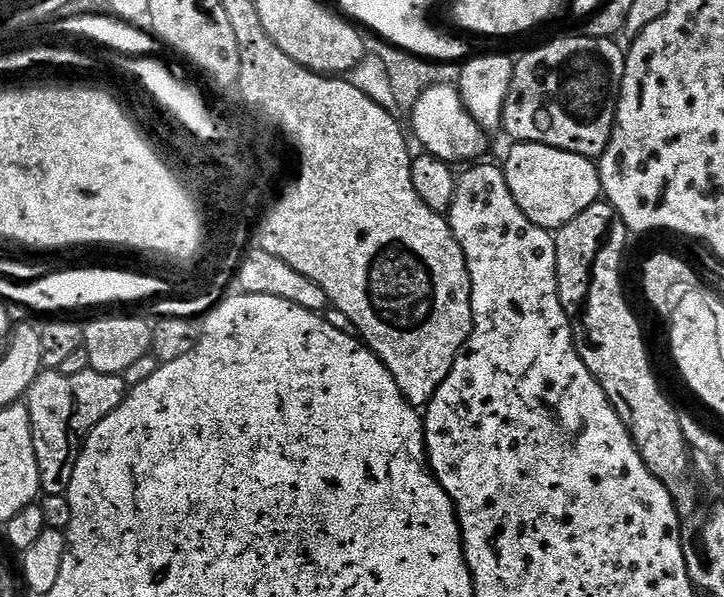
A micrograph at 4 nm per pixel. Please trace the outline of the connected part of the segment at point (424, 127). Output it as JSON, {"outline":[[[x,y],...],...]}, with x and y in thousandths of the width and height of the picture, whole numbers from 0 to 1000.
{"outline":[[[609,137],[588,149],[577,164],[575,176],[566,183],[566,194],[569,214],[575,219],[581,245],[586,246],[581,250],[590,260],[602,261],[622,276],[635,278],[642,271],[662,270],[667,263],[663,260],[674,248],[675,223],[663,214],[660,204],[655,204],[655,198],[638,171],[634,146],[623,139]]]}

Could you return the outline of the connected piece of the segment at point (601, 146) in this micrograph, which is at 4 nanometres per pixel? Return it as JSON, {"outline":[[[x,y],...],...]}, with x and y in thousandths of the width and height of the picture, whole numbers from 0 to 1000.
{"outline":[[[811,57],[773,60],[727,89],[720,101],[714,99],[704,157],[699,157],[695,219],[702,219],[709,228],[706,233],[720,241],[747,241],[787,258],[827,265],[837,251],[851,209],[851,174],[856,169],[862,129],[865,87],[851,72],[849,65],[815,64]]]}

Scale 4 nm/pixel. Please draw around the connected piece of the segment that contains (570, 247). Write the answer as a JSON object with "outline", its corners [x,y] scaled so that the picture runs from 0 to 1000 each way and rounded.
{"outline":[[[830,332],[809,345],[798,365],[787,365],[782,379],[767,384],[765,439],[768,441],[768,471],[771,472],[771,499],[779,521],[786,526],[800,524],[812,508],[818,447],[826,432],[826,419],[831,419],[834,400],[845,374],[852,367],[851,348],[838,342],[838,333]]]}

